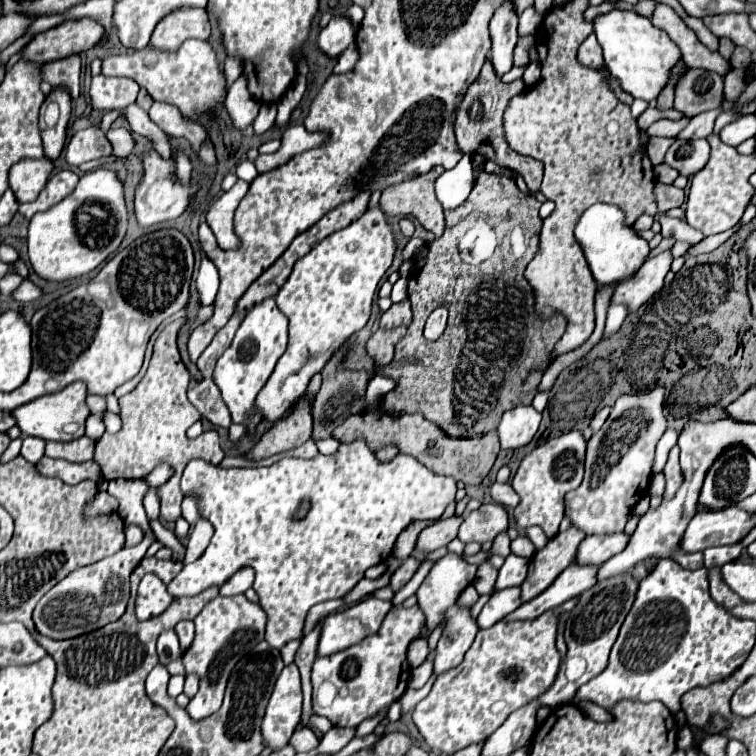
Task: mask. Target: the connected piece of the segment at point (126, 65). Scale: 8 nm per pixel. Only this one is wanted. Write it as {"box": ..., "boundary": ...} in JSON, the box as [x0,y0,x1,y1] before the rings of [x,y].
{"box":[102,39,224,117],"boundary":[[[188,39],[180,51],[166,53],[148,45],[132,55],[112,55],[102,61],[102,75],[120,75],[134,79],[140,87],[146,87],[154,101],[176,105],[186,117],[202,117],[214,109],[216,103],[224,103],[224,73],[212,67],[212,47],[208,41]]]}

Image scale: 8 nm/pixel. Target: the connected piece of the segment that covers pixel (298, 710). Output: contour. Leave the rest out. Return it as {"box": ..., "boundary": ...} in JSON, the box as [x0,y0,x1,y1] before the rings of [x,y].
{"box":[262,663,302,751],"boundary":[[[296,663],[280,673],[262,721],[262,737],[268,749],[278,751],[288,745],[302,719],[302,683]]]}

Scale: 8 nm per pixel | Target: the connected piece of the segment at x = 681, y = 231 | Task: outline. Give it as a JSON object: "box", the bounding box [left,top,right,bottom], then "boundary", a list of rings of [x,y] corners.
{"box":[660,215,702,243],"boundary":[[[666,215],[660,217],[660,225],[662,225],[662,235],[664,237],[672,237],[676,241],[686,241],[686,243],[698,243],[702,241],[702,233],[694,227],[690,227],[686,223],[686,219],[670,219]]]}

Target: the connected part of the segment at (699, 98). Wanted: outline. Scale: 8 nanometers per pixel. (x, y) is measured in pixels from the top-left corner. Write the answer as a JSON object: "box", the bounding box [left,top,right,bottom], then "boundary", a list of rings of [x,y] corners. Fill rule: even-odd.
{"box":[674,69,724,117],"boundary":[[[686,69],[674,93],[674,109],[686,113],[688,117],[694,117],[702,111],[716,109],[722,105],[724,77],[704,69]]]}

